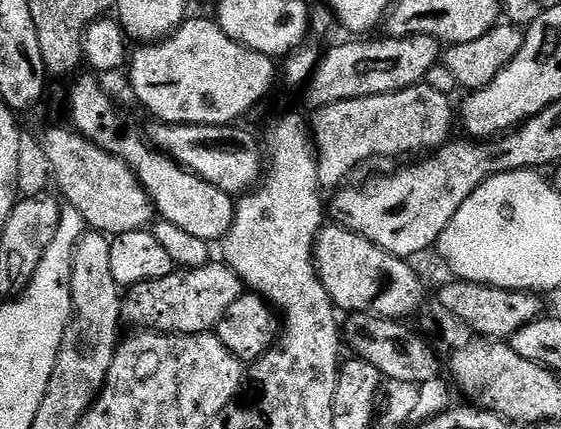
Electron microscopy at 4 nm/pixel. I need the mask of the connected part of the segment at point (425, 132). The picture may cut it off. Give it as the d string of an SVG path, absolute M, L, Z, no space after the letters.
M425 83L414 85L405 91L397 91L389 95L369 95L361 99L349 99L341 103L320 105L310 114L309 128L315 143L315 152L319 162L319 183L324 190L338 190L348 184L347 177L355 173L358 165L366 161L375 161L384 157L391 161L394 157L403 159L419 159L424 155L434 154L435 150L452 140L451 133L451 100L448 94L433 91Z

